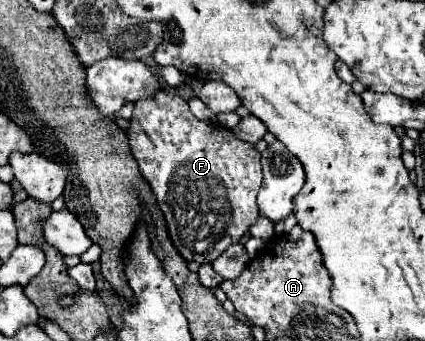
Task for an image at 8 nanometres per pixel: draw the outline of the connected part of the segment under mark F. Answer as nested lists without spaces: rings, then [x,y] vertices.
[[[164,87],[134,103],[134,113],[130,117],[126,135],[140,173],[150,183],[158,207],[164,213],[168,235],[186,261],[196,261],[200,265],[212,263],[228,245],[238,243],[240,237],[248,233],[250,225],[260,215],[256,195],[262,183],[260,153],[250,143],[240,141],[230,129],[218,123],[200,121],[190,113],[188,103],[182,97],[170,93]]]

